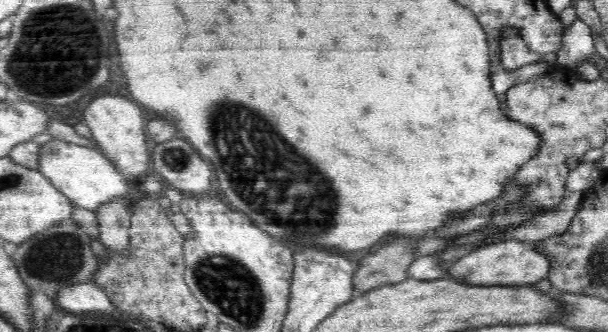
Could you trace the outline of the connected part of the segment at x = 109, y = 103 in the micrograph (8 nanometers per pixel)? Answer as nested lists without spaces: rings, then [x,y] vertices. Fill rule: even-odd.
[[[102,96],[88,104],[82,112],[85,125],[92,131],[92,140],[96,148],[120,169],[128,174],[133,182],[138,182],[151,172],[151,143],[146,136],[146,119],[140,106],[132,98],[126,96]]]

